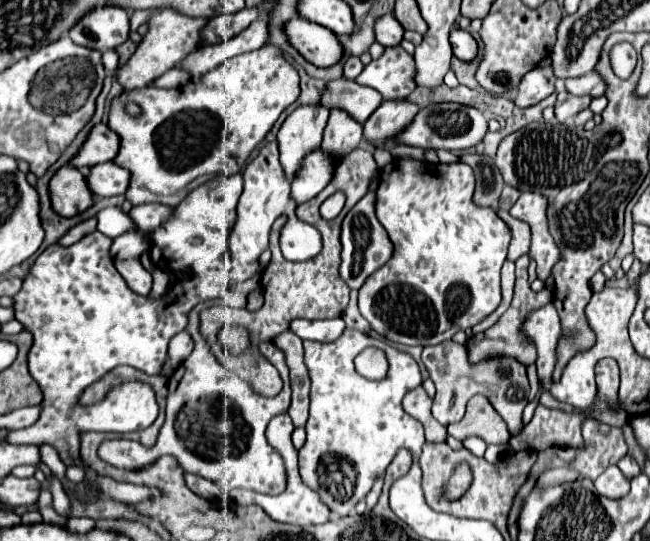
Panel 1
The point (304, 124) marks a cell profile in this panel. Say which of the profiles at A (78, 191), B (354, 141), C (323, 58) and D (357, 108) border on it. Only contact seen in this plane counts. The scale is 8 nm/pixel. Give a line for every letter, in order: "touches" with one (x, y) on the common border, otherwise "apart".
A: apart
B: touches (324, 127)
C: apart
D: touches (324, 105)

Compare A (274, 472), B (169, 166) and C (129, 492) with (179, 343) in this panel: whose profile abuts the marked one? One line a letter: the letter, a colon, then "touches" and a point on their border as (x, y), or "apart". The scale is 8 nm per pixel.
A: touches (186, 355)
B: apart
C: touches (167, 351)

